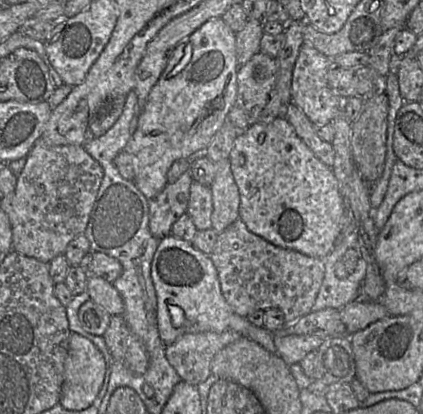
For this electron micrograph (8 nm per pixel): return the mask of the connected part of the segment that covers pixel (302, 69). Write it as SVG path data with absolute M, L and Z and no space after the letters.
M303 44L294 65L291 85L291 102L295 104L316 126L320 127L343 113L344 100L331 90L327 82L327 74L333 67L333 60L316 49Z

